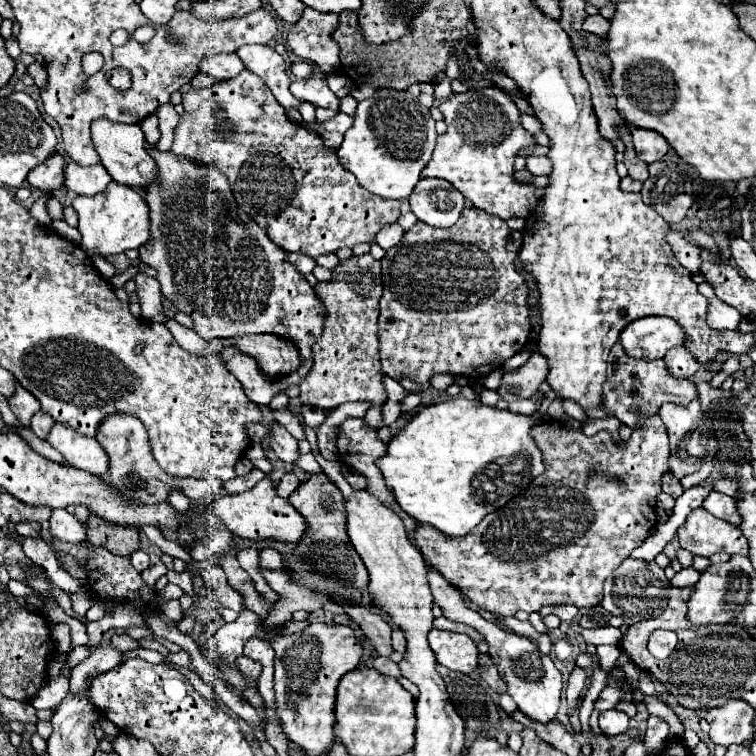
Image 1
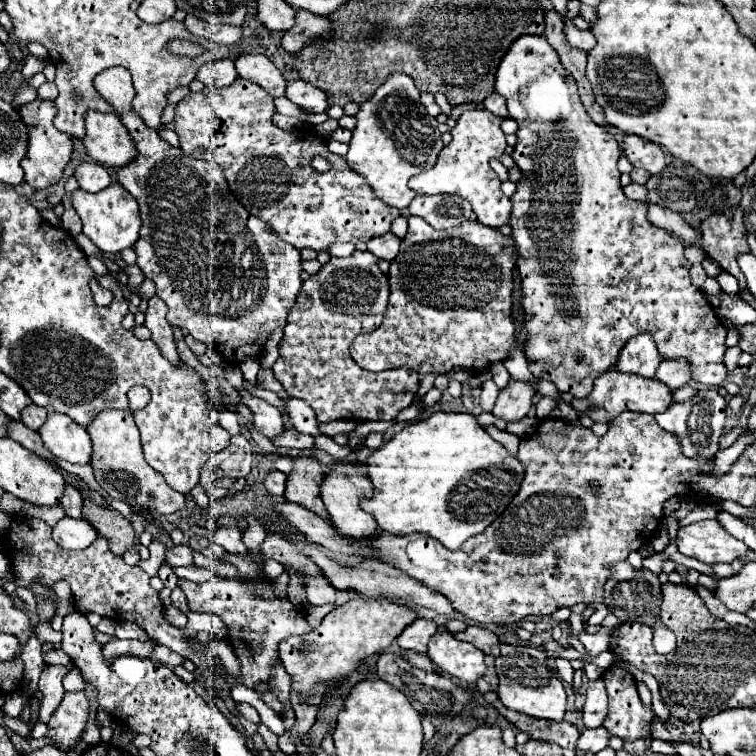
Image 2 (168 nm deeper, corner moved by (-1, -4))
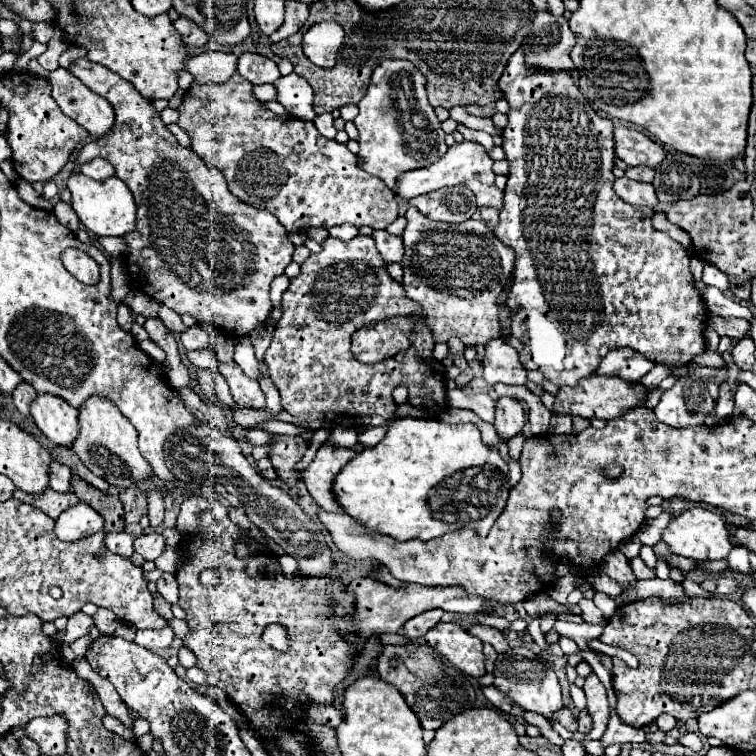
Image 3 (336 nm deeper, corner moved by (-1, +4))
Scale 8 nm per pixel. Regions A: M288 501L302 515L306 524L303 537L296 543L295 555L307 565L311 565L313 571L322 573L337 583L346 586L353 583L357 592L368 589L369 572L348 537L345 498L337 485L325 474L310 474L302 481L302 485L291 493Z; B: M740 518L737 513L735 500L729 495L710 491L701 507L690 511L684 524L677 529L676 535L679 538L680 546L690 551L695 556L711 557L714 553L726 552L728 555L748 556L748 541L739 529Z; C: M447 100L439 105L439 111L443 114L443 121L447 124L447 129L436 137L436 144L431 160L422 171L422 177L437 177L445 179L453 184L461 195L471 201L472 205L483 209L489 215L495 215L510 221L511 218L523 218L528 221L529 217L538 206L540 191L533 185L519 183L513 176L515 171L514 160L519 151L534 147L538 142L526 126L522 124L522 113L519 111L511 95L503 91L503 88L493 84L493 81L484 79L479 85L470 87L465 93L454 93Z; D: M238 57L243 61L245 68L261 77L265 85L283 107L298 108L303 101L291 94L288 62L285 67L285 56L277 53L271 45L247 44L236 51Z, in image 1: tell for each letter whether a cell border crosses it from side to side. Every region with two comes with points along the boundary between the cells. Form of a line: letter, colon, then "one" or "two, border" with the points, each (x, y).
A: one
B: two, border (701, 507), (719, 518), (737, 526)
C: one
D: one

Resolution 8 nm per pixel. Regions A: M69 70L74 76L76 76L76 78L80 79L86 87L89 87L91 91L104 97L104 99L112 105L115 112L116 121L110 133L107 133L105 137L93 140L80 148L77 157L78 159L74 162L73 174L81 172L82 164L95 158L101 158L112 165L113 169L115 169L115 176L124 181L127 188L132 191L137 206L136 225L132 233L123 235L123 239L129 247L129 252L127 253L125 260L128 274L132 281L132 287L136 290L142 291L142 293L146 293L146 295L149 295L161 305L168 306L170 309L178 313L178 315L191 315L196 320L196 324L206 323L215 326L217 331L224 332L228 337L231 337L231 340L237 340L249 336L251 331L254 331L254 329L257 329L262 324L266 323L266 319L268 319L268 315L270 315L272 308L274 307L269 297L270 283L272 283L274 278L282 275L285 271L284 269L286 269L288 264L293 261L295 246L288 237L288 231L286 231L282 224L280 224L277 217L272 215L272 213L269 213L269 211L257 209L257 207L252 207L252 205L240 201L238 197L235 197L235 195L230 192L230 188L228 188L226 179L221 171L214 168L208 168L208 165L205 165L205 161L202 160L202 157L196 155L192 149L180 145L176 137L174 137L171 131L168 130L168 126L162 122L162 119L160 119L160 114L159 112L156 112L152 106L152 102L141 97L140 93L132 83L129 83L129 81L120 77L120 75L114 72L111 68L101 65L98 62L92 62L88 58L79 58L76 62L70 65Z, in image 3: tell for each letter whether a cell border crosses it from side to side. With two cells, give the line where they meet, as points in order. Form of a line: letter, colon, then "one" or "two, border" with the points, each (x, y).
A: one

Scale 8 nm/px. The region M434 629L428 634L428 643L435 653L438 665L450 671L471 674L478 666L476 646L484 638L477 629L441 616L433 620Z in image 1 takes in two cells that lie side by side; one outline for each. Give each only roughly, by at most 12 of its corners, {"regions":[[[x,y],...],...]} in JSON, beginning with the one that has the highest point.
{"regions":[[[444,616],[433,620],[434,628],[466,634],[475,644],[484,639],[477,629]],[[434,628],[428,643],[438,665],[471,674],[478,648],[466,634]]]}

